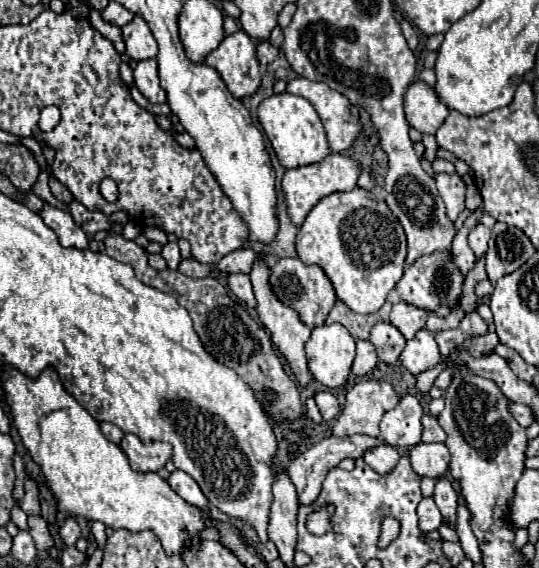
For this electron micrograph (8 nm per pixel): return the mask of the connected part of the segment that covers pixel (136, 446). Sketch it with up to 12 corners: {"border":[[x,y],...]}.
{"border":[[124,434],[120,448],[138,472],[158,472],[170,444]]}

